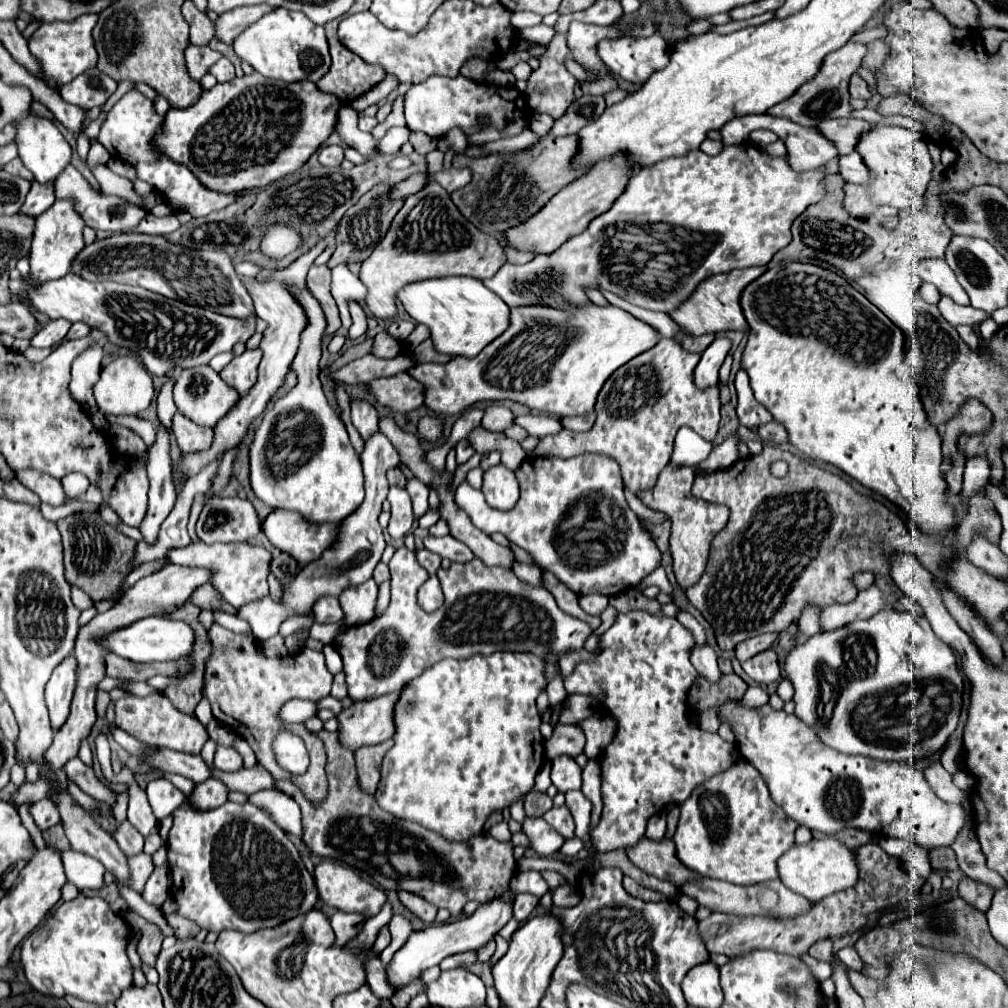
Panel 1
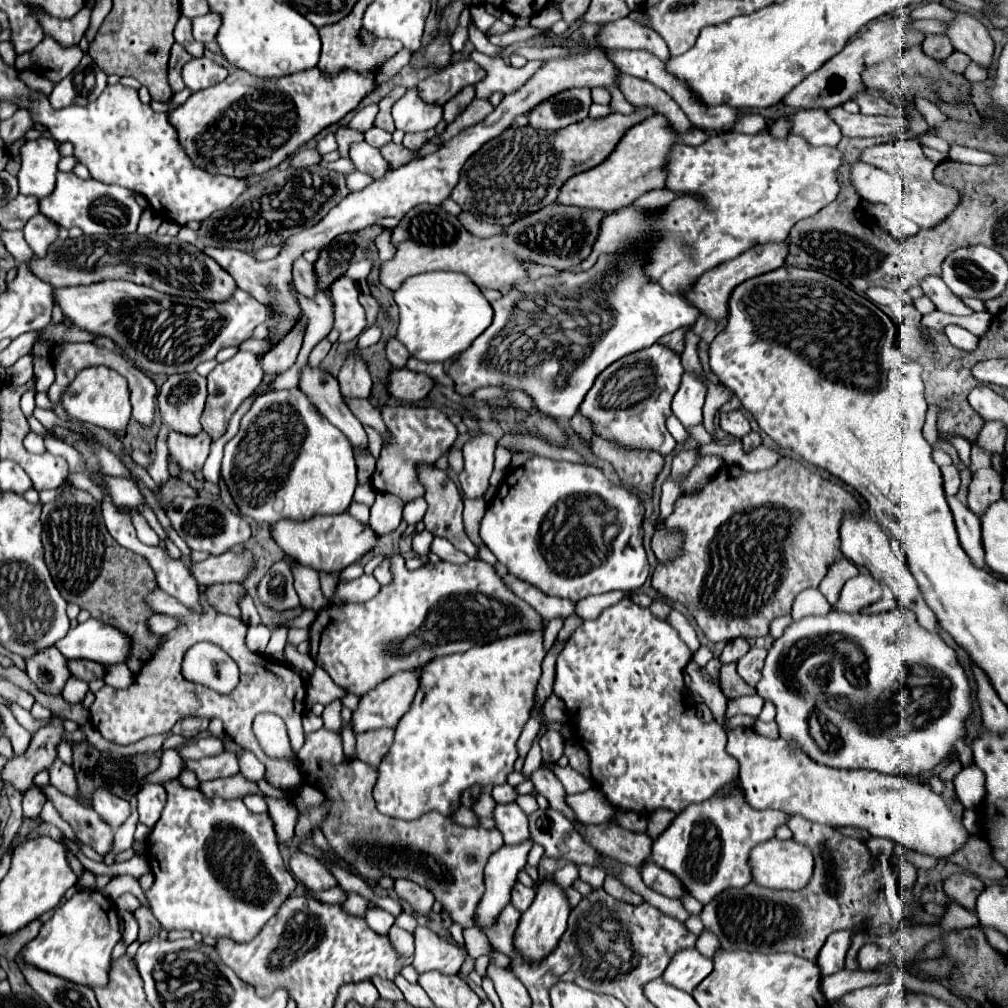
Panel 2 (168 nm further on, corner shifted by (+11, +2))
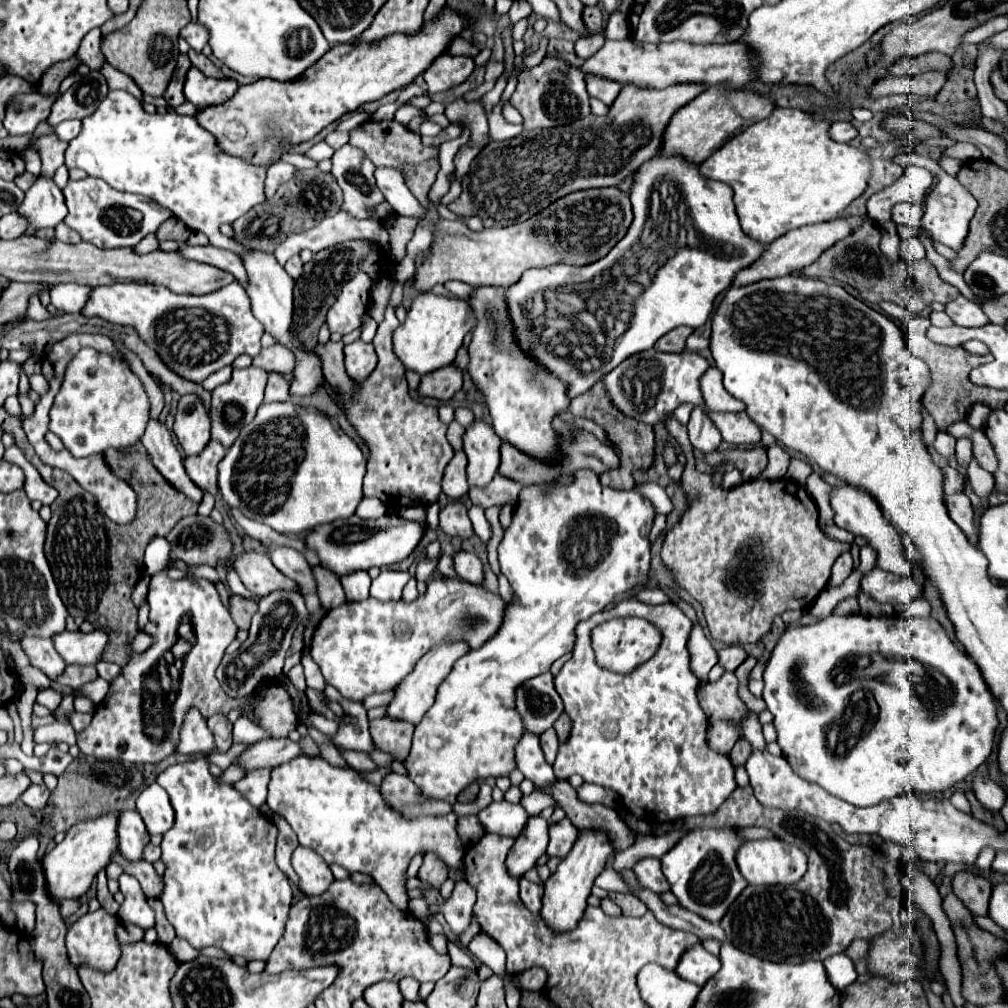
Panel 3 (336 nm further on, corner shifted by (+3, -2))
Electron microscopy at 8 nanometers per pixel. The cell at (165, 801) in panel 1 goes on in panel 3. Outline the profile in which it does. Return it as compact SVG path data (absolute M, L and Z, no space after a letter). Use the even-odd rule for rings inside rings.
M156 782L138 796L136 810L140 812L150 834L164 834L174 824L174 810L168 794Z

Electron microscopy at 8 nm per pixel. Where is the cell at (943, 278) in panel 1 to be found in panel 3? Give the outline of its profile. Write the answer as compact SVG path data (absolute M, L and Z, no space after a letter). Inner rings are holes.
M962 294L954 300L950 300L946 306L946 314L952 318L954 324L958 326L984 326L988 324L988 316L982 312L978 302L970 302Z

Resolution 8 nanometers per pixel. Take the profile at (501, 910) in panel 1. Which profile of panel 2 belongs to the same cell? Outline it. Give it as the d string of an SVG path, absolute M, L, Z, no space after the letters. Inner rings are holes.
M532 840L520 842L516 846L504 844L498 852L494 852L486 864L486 894L478 906L476 920L482 924L494 924L496 916L502 912L502 908L510 902L512 886L516 884L516 876L526 866L528 852L532 848Z

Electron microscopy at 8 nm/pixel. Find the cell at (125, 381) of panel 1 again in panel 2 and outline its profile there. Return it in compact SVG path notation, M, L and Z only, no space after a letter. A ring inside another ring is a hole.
M88 366L76 374L76 378L68 384L64 394L60 396L60 404L72 420L92 424L108 430L110 434L118 434L126 430L130 422L130 392L124 376L106 366Z

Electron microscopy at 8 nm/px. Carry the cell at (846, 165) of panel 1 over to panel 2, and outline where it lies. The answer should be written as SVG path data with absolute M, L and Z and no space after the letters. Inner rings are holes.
M856 162L852 166L852 182L864 200L880 204L888 204L894 200L892 176L884 174L878 168L872 168L870 164Z

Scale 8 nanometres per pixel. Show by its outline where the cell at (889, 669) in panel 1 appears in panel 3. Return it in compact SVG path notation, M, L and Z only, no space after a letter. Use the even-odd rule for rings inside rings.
M862 614L852 616L830 616L826 620L788 628L778 640L776 648L770 654L768 666L764 670L764 694L762 694L768 710L774 716L774 726L778 732L778 744L782 748L782 756L790 762L792 770L808 782L814 782L826 788L830 794L850 800L856 806L874 806L884 798L892 798L904 792L942 792L952 784L964 780L970 772L974 772L980 764L986 762L994 744L994 730L998 726L996 704L994 698L978 670L978 666L970 660L966 652L962 652L944 632L944 628L934 618L910 618L910 616L894 616L894 618L872 618ZM852 730L858 732L852 742Z

